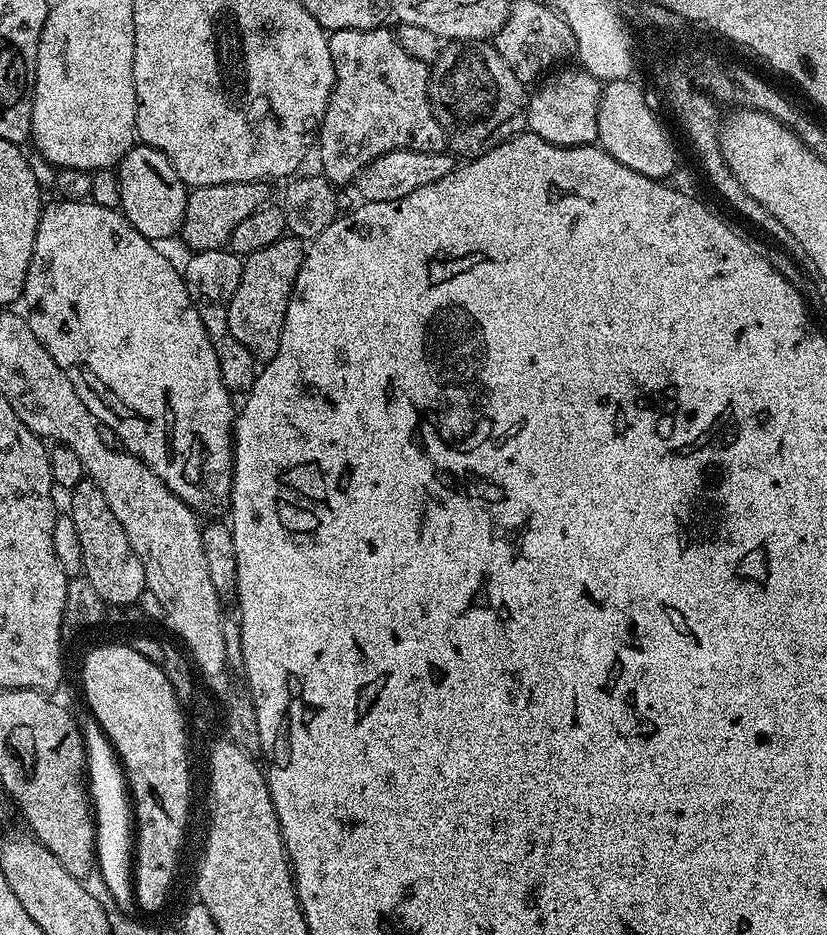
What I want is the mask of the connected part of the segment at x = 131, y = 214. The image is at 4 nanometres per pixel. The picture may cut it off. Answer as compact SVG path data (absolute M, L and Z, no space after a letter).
M140 142L121 158L118 165L118 175L122 190L119 211L124 219L130 221L134 226L134 230L138 230L138 234L142 234L147 240L153 242L168 240L172 235L175 237L181 226L184 225L189 189L182 182L182 178L178 178L178 170L174 170L170 158L166 158L166 154L162 154L157 148Z

